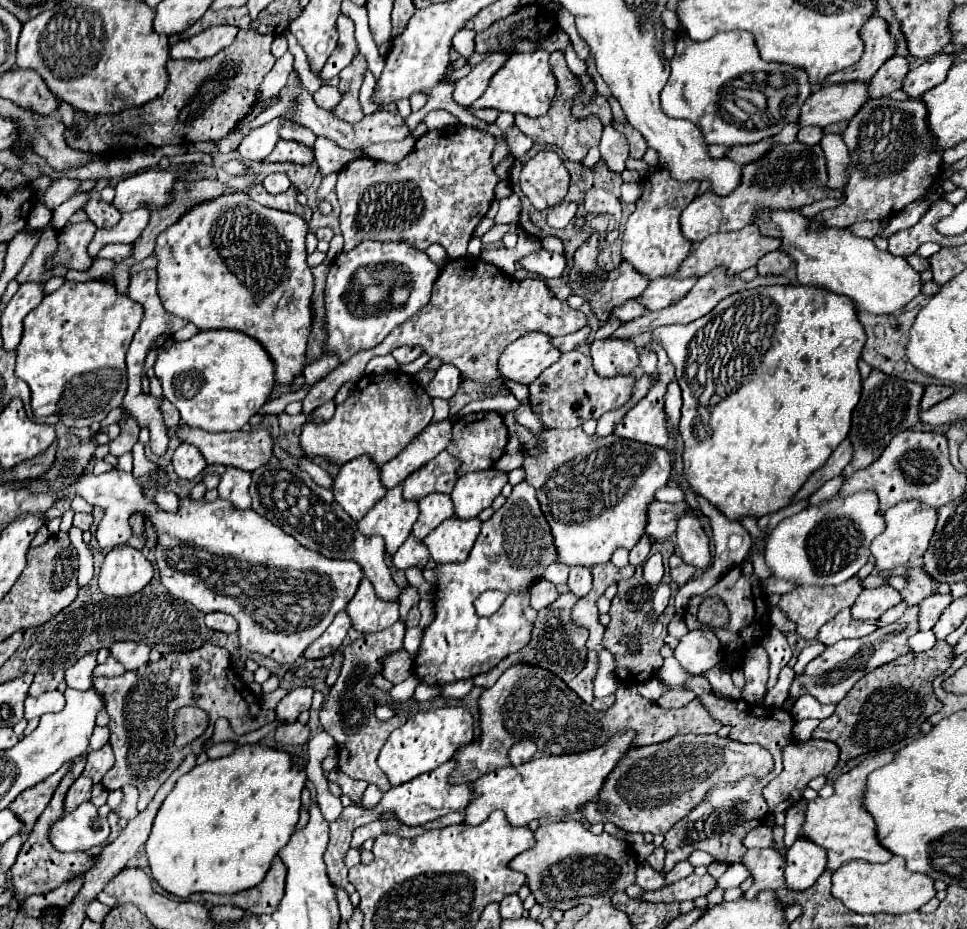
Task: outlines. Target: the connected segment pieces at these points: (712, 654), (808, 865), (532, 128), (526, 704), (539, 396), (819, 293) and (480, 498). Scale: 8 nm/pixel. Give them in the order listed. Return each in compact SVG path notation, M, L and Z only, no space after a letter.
M710 628L692 630L678 640L674 658L688 674L704 674L720 662L720 642Z
M796 840L794 846L786 852L786 888L792 892L802 892L810 888L824 872L824 860L824 848L808 844L808 840Z
M552 52L550 54L550 66L552 66L552 72L556 76L556 82L558 82L558 92L550 104L550 110L540 116L540 118L528 118L528 116L516 116L516 126L526 134L530 136L534 142L538 144L550 144L550 146L558 146L562 148L564 156L568 160L574 160L574 162L582 162L588 154L588 150L592 146L598 146L600 144L600 138L602 138L602 124L596 116L584 120L584 122L578 122L570 116L570 102L572 98L580 92L580 86L578 86L578 80L576 76L568 70L566 66L566 60L564 60L564 54L562 52Z
M512 666L512 668L508 668L492 688L482 692L478 706L480 706L480 740L474 740L474 742L458 748L458 752L452 756L452 760L456 762L456 768L448 776L448 784L470 784L478 776L484 776L484 774L488 774L496 768L509 766L508 748L512 744L520 742L520 740L536 742L540 752L576 754L576 752L592 750L592 748L606 744L620 730L634 730L636 732L632 746L650 746L650 744L666 742L676 734L716 734L722 726L718 720L714 720L708 714L708 710L704 706L700 706L698 698L694 698L684 708L664 710L656 702L642 698L636 692L636 686L620 686L618 692L616 692L616 702L606 712L602 712L602 718L600 718L600 712L596 712L592 706L584 704L560 678L552 676L550 672L544 672L542 668L532 668L532 666L526 666L526 668Z
M576 350L564 352L556 364L546 368L530 386L530 406L532 412L542 416L542 424L546 428L578 428L586 420L598 420L604 412L622 408L634 392L634 376L614 376L602 378L592 368L592 358L584 356Z
M758 286L750 290L740 290L728 298L724 298L708 316L694 320L686 326L668 326L668 328L656 328L654 342L662 344L668 352L670 362L676 368L676 380L682 388L682 418L680 418L680 436L684 440L684 452L682 452L682 464L684 464L684 476L688 484L694 488L696 494L704 496L716 510L720 510L730 522L738 522L744 516L754 516L756 520L774 514L786 506L792 504L792 496L804 486L804 482L810 478L812 472L816 472L824 460L834 452L834 448L848 436L850 430L850 418L852 410L858 404L862 378L858 372L858 360L864 346L864 328L860 326L854 304L846 296L828 294L828 290L810 288L810 286Z
M490 468L488 472L470 472L458 478L450 498L454 502L454 516L460 520L476 518L488 508L508 482L508 474Z

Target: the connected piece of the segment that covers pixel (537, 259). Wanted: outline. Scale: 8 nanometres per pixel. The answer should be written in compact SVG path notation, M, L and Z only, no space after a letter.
M544 248L520 258L518 264L524 270L538 274L538 276L544 276L544 278L558 278L566 268L566 260L564 260L562 254L550 252L550 250L544 250Z

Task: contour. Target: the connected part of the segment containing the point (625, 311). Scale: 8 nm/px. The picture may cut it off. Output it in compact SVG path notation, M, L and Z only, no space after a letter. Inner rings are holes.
M630 300L628 304L612 310L612 314L616 314L622 322L628 322L628 320L632 320L636 316L642 316L644 312L646 312L646 308L640 308L640 304L636 304L636 300Z

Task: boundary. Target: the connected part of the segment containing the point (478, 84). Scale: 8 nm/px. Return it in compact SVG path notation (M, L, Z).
M494 52L494 54L488 54L480 64L476 64L468 76L464 76L456 82L454 102L460 104L462 108L476 102L484 94L484 90L488 86L488 80L494 76L496 68L500 68L500 64L504 60L508 60L508 54Z

